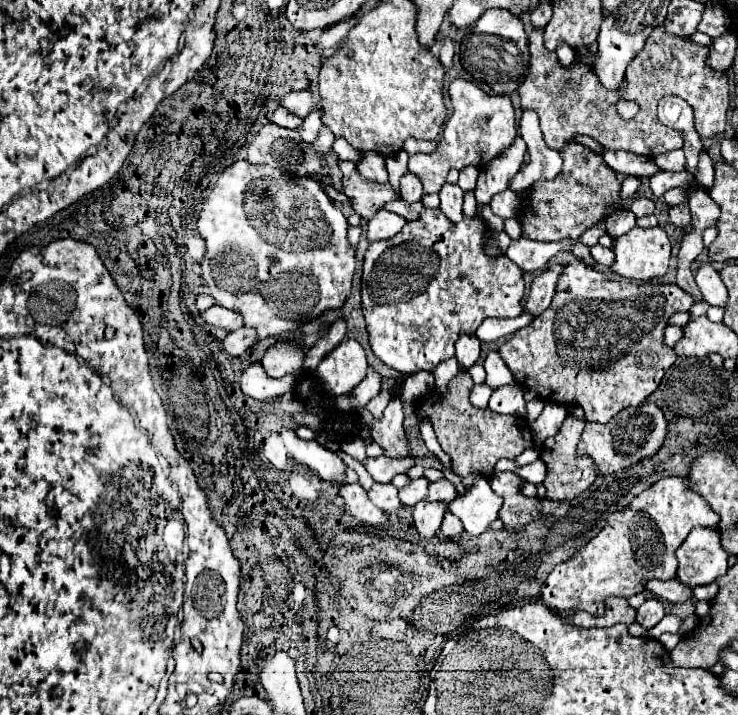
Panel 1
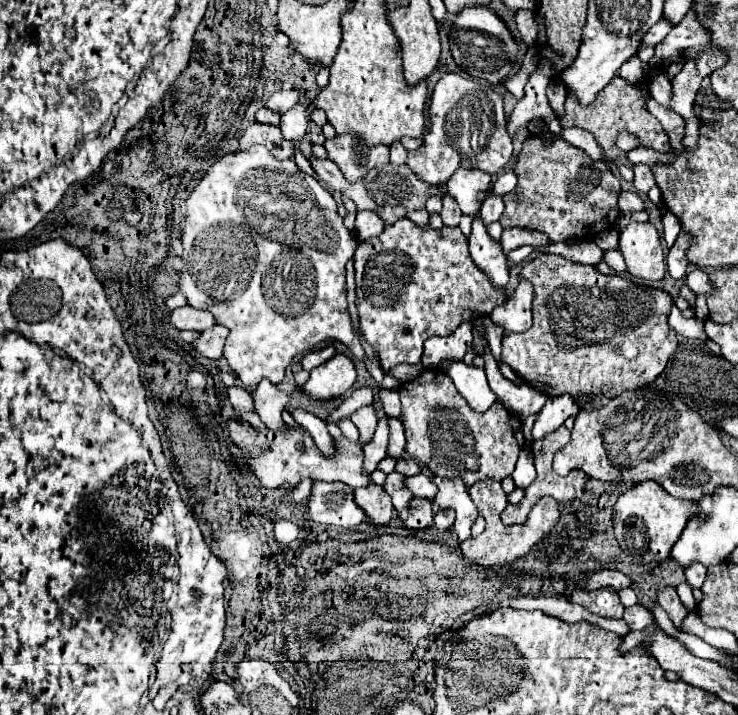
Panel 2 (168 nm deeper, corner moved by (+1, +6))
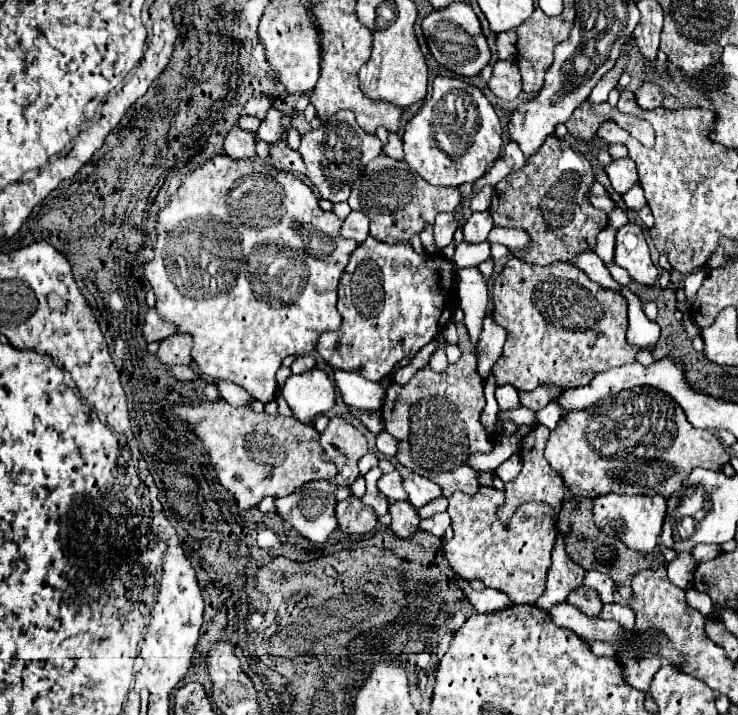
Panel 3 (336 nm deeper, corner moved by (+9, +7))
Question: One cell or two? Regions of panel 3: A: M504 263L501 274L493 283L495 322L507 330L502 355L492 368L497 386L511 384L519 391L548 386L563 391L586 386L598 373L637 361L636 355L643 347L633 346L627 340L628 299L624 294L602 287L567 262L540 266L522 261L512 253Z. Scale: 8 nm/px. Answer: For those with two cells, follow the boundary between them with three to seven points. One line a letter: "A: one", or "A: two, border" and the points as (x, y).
A: one

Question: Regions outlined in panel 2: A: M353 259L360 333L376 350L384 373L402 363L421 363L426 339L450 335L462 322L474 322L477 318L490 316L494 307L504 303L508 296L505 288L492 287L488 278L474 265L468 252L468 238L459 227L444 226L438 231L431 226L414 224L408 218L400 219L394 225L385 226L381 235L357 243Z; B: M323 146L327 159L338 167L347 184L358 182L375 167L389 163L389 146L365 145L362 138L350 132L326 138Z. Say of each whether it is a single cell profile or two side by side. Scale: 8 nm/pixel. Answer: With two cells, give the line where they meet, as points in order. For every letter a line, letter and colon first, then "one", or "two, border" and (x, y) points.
A: one
B: one

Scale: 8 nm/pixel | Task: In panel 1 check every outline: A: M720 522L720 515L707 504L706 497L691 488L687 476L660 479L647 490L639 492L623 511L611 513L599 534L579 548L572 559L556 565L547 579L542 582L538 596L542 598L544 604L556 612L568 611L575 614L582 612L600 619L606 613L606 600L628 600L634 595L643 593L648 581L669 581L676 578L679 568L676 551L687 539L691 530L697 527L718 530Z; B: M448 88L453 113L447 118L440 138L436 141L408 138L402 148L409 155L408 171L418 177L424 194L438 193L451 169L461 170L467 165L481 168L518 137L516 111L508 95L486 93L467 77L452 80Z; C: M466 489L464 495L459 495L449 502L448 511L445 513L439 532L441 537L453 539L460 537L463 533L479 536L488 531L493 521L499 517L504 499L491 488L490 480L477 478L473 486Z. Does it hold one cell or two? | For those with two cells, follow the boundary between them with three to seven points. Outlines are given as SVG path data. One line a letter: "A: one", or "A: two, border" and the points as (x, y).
A: one
B: two, border (438, 140), (437, 146), (432, 151), (426, 153), (417, 152), (409, 157)
C: two, border (448, 511), (450, 510), (457, 517), (462, 524), (464, 532)

